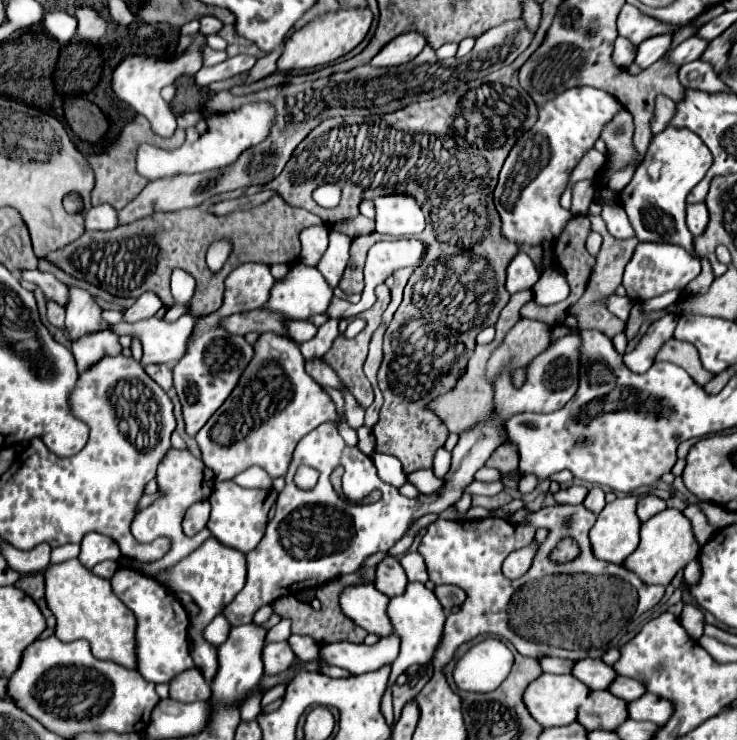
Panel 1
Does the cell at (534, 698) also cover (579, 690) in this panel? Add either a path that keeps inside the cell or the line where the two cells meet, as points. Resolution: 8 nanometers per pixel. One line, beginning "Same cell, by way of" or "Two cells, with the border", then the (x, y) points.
Same cell, by way of (556, 703)

